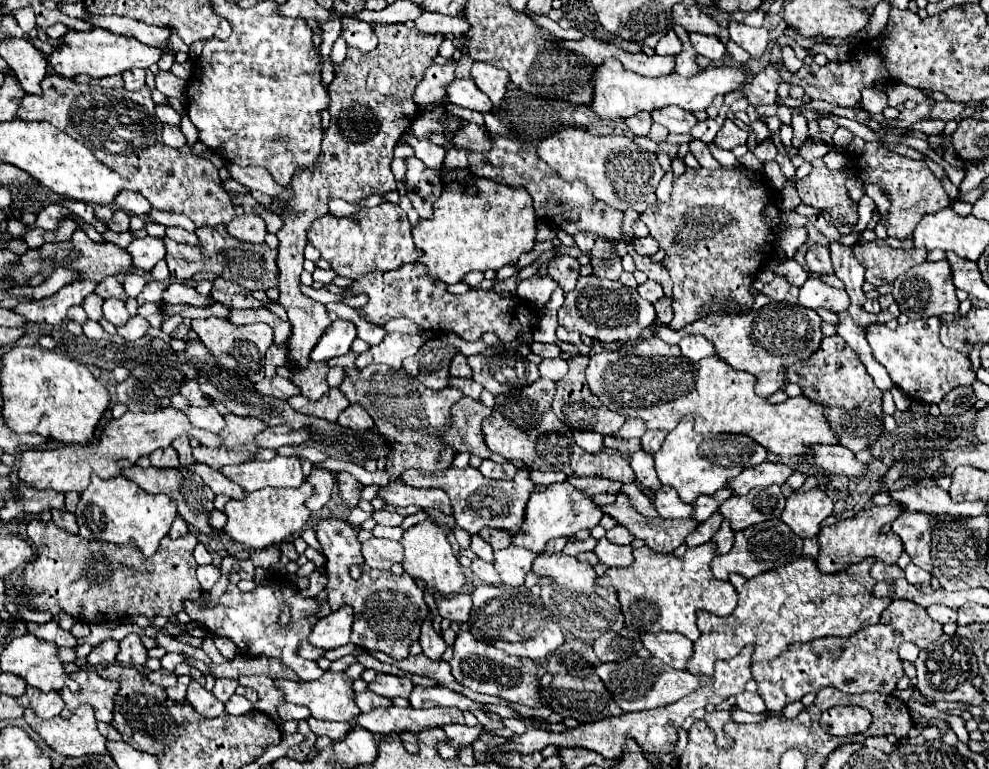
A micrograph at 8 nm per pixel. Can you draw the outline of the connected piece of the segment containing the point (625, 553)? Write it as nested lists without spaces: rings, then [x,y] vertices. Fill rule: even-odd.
[[[601,538],[593,552],[607,566],[629,566],[635,560],[633,546],[617,546],[617,544],[611,544],[607,538]]]

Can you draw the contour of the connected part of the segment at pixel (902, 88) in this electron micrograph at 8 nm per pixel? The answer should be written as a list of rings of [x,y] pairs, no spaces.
[[[895,82],[895,84],[887,90],[887,96],[889,96],[889,106],[893,106],[893,108],[899,108],[907,98],[909,98],[909,100],[915,100],[915,102],[927,100],[927,96],[925,96],[921,90],[909,88],[909,86],[905,86],[903,82]]]

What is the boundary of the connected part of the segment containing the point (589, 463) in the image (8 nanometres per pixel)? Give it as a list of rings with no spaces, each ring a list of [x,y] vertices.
[[[539,378],[527,388],[511,390],[511,394],[499,394],[495,398],[493,414],[483,420],[487,448],[501,454],[505,460],[523,460],[531,470],[561,470],[567,476],[601,476],[619,480],[623,484],[637,482],[629,462],[619,452],[603,450],[589,454],[575,444],[567,424],[563,424],[551,410],[553,394],[555,384],[547,378]]]

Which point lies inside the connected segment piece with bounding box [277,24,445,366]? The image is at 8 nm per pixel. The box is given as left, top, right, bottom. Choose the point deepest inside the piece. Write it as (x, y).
(372, 106)

